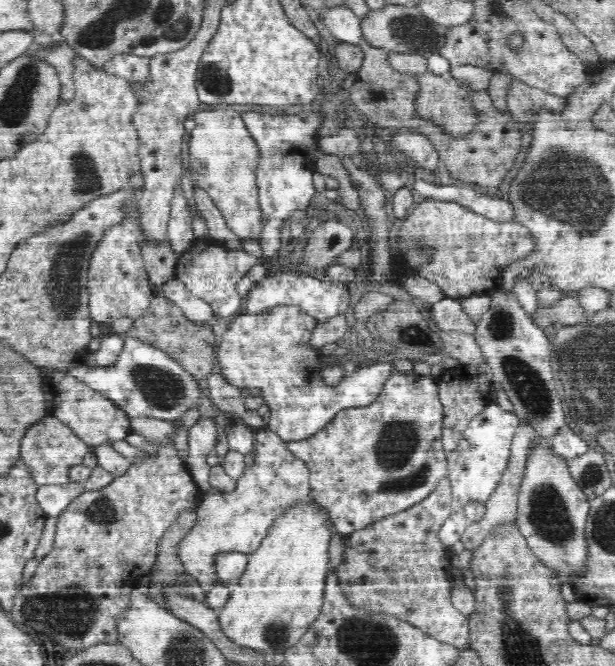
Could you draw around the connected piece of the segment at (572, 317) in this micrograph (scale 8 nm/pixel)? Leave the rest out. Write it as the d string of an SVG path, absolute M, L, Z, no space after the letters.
M563 297L560 300L554 300L550 304L542 304L538 300L536 310L530 314L532 323L538 326L542 331L553 324L568 325L580 324L591 318L592 313L584 313L578 306L574 297Z

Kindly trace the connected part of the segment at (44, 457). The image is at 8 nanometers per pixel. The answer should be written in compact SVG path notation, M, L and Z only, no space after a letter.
M46 416L34 426L28 428L21 442L20 455L24 461L32 467L32 473L36 477L38 486L41 484L58 484L68 480L68 468L81 464L84 456L92 451L73 430L70 430L63 422Z

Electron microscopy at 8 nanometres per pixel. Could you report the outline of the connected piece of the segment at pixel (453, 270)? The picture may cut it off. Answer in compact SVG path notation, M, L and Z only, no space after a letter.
M421 199L417 205L404 219L403 226L398 231L398 241L406 243L432 243L435 246L433 260L418 268L418 275L426 280L438 284L445 293L445 297L470 298L475 296L484 301L486 290L500 286L502 284L502 274L509 262L517 258L523 258L532 250L534 246L529 230L514 222L513 219L502 220L491 219L472 209L466 208L455 202L448 202L436 199Z

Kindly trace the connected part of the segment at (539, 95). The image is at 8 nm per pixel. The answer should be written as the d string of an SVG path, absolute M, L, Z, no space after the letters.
M510 75L506 85L507 112L518 122L531 121L529 110L532 107L552 107L561 109L564 97L550 94L538 87L526 84L526 82Z

